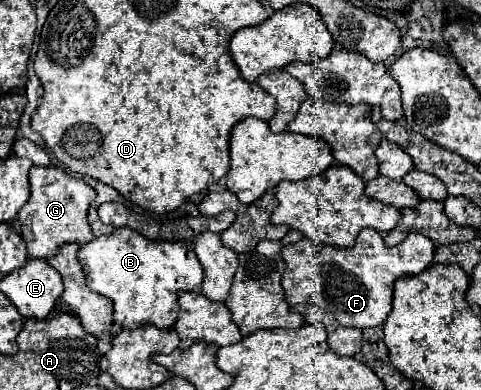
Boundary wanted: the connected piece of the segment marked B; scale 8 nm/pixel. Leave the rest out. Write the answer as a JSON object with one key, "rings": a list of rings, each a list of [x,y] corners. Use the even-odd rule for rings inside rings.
{"rings":[[[117,228],[109,236],[93,238],[79,248],[77,256],[87,286],[113,302],[113,322],[123,328],[139,328],[141,324],[171,328],[179,314],[179,290],[197,290],[203,280],[203,268],[193,250],[193,242],[157,242],[129,228]]]}

